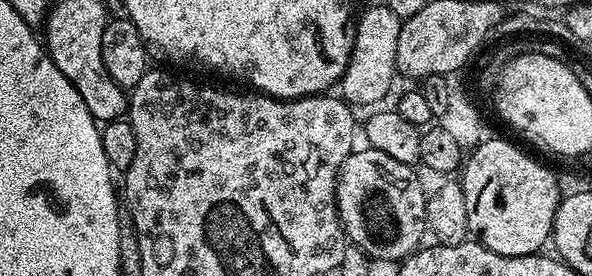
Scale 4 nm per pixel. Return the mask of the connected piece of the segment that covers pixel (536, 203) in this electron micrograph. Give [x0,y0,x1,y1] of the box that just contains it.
[462,138,562,256]

